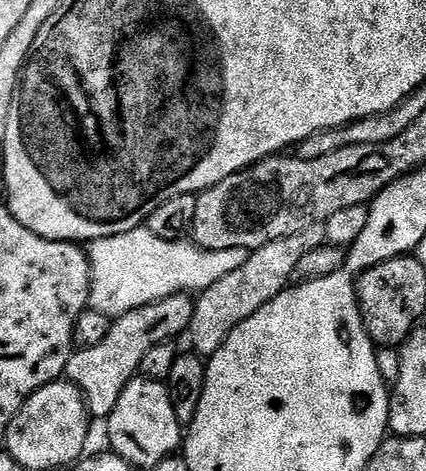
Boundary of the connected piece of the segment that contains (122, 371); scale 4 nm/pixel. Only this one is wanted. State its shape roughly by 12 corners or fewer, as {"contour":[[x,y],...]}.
{"contour":[[173,294],[117,315],[96,348],[74,350],[65,381],[91,419],[109,418],[156,344],[190,329]]}

